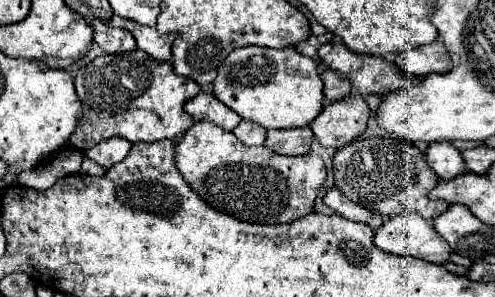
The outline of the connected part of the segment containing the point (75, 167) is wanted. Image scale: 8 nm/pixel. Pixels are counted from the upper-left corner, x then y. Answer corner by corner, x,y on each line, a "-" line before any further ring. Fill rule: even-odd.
73,151
67,159
59,159
57,157
57,159
49,161
49,163
45,163
45,165
39,165
39,167
33,167
33,169
27,169
27,171
19,173
17,179
19,179
21,185
31,187
31,189
47,189
59,177
79,173
81,159
83,159
83,153
81,151

